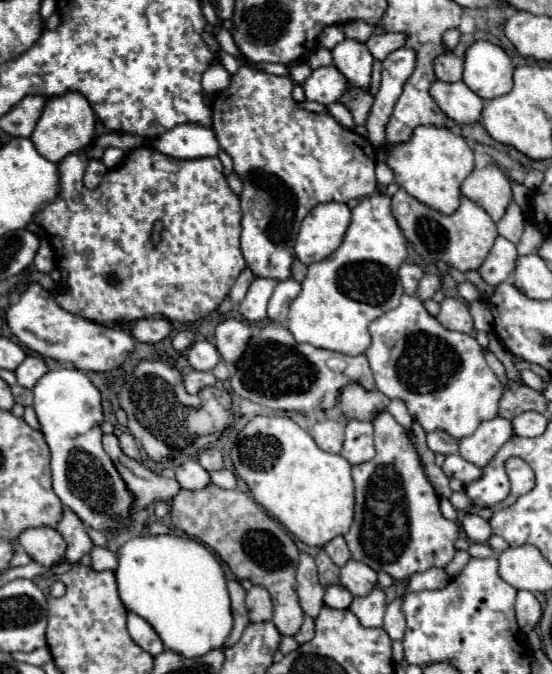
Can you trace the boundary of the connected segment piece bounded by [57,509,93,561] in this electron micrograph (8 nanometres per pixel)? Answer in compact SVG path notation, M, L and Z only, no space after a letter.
M69 509L63 511L63 519L57 531L65 533L65 541L67 541L65 561L79 561L83 555L89 553L89 549L93 549L93 541L89 539L87 527L81 523L81 519L73 511Z

